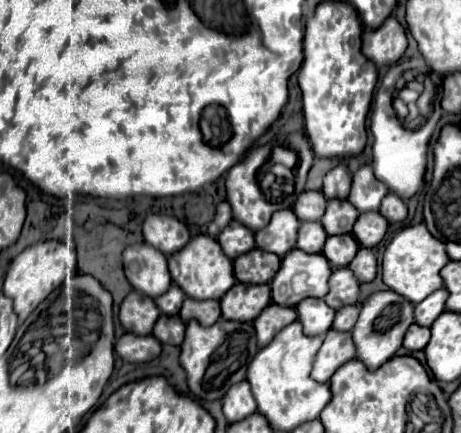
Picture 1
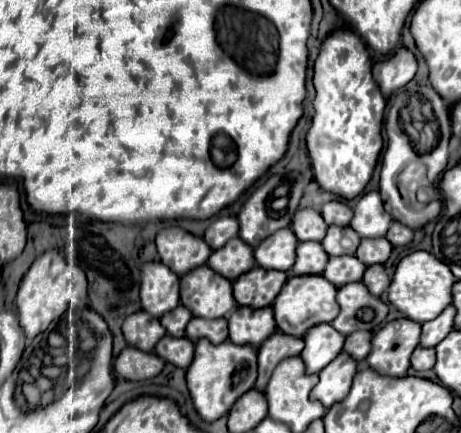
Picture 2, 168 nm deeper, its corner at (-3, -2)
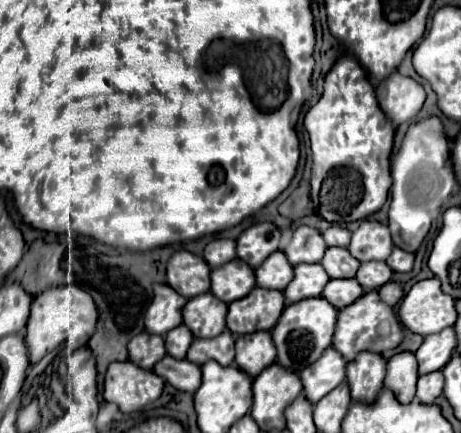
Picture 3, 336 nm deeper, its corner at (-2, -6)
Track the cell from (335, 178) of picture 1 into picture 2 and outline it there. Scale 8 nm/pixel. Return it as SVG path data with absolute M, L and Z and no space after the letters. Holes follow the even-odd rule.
M326 203L322 207L322 217L324 217L326 225L346 227L346 225L350 225L352 209L348 205L344 205L344 203Z

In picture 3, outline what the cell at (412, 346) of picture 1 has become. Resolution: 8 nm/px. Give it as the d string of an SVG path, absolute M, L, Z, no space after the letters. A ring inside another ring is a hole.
M431 371L431 373L419 375L415 401L419 401L419 403L435 403L435 399L441 395L441 391L443 391L443 375L441 375L441 371Z

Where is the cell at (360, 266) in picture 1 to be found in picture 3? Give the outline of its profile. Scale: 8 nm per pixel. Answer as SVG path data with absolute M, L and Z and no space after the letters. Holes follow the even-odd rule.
M389 281L389 283L385 283L385 285L381 285L379 289L377 289L377 293L379 293L379 297L381 297L381 301L383 303L387 303L387 305L397 305L399 303L399 299L403 297L403 289L401 289L401 285L399 283L395 283L395 281Z

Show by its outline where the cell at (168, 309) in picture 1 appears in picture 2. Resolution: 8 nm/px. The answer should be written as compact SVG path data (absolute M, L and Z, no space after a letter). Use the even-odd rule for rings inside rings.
M178 305L174 311L166 313L160 321L162 321L164 329L168 331L168 335L172 335L172 337L184 337L188 319L192 319L192 313L184 305Z

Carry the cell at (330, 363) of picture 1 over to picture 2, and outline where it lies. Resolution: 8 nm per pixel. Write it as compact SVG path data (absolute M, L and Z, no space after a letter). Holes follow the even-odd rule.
M340 353L320 373L320 381L314 387L314 395L326 407L326 411L332 405L336 405L336 403L346 399L354 375L356 375L356 361L348 353Z

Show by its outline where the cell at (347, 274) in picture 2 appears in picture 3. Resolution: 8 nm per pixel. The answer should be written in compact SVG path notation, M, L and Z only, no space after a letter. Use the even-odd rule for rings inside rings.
M355 277L329 279L323 289L323 297L337 309L343 309L347 303L353 303L359 295L363 295L363 287L357 283Z

